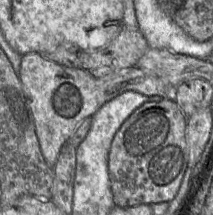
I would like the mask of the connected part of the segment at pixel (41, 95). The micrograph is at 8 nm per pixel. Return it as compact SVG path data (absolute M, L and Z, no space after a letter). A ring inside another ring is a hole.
M39 53L22 55L19 80L31 108L41 153L51 168L54 168L62 146L78 125L85 118L92 117L106 102L129 90L146 96L162 95L175 100L177 87L137 66L97 78L82 68L65 67Z

